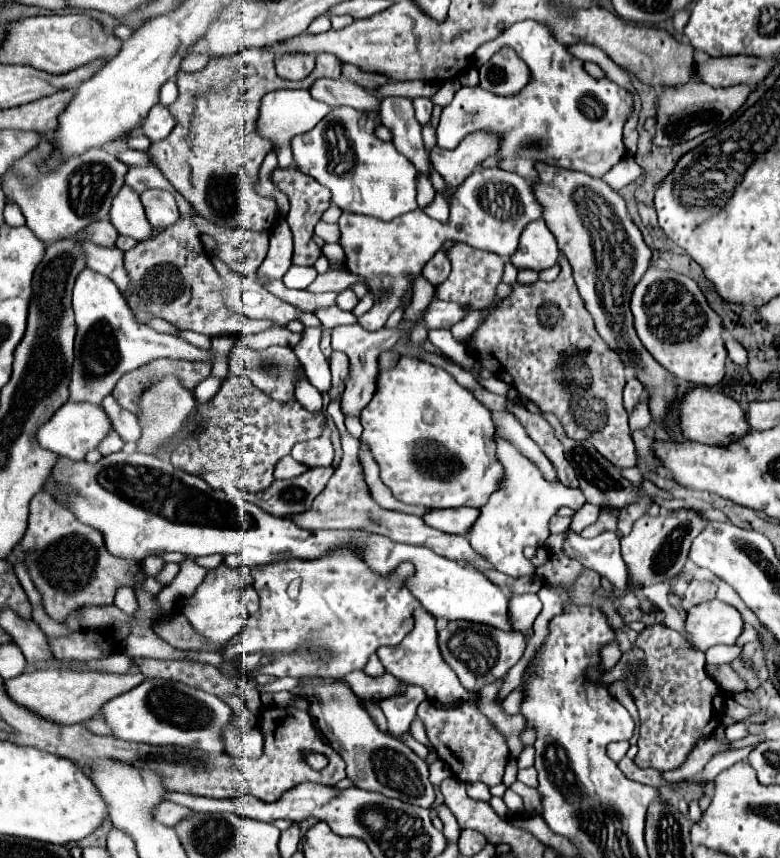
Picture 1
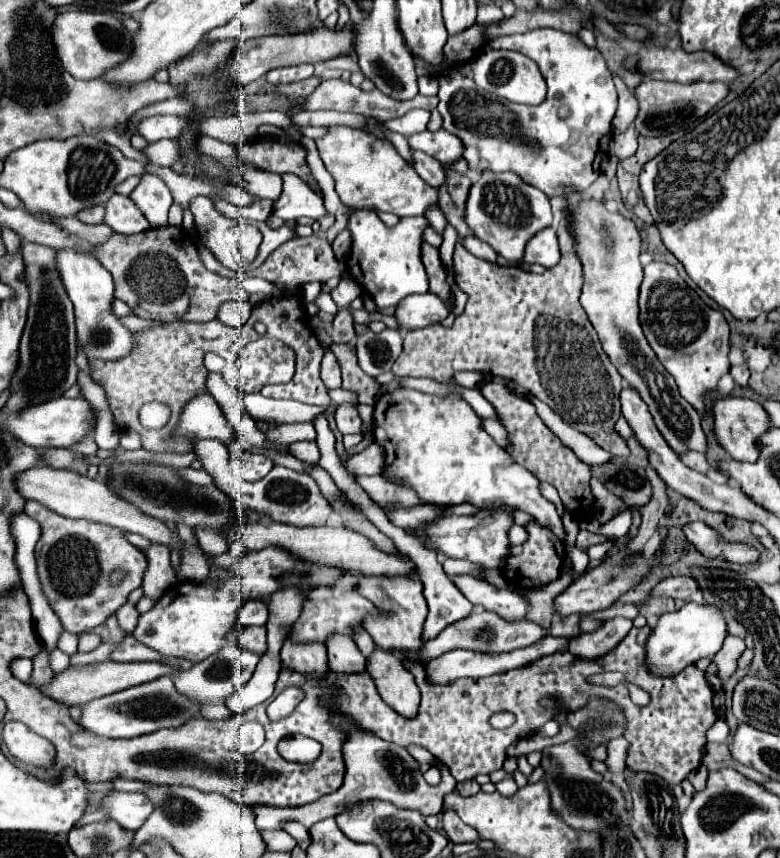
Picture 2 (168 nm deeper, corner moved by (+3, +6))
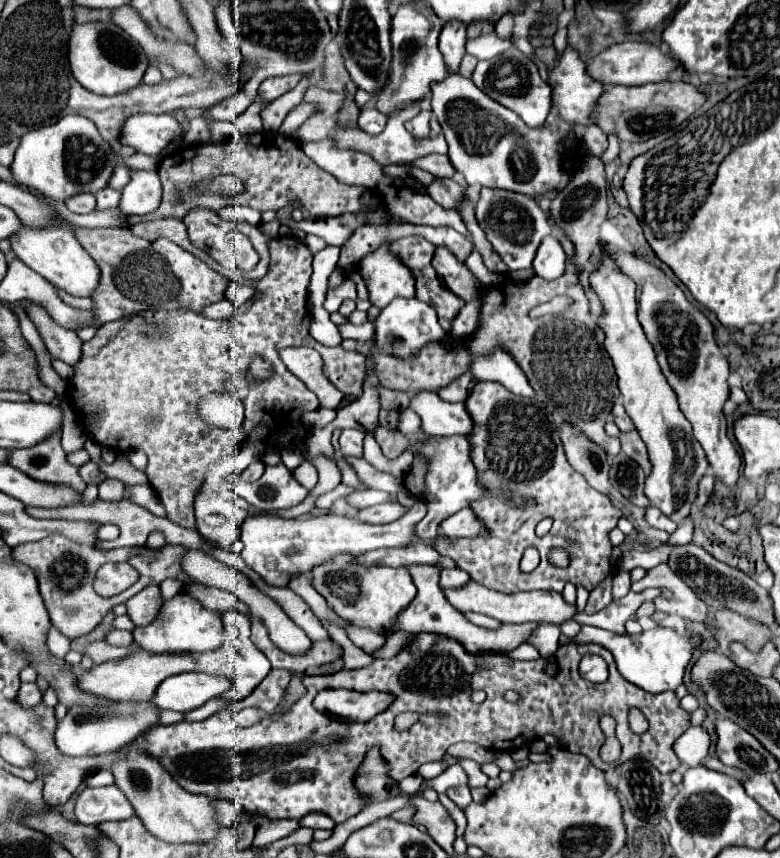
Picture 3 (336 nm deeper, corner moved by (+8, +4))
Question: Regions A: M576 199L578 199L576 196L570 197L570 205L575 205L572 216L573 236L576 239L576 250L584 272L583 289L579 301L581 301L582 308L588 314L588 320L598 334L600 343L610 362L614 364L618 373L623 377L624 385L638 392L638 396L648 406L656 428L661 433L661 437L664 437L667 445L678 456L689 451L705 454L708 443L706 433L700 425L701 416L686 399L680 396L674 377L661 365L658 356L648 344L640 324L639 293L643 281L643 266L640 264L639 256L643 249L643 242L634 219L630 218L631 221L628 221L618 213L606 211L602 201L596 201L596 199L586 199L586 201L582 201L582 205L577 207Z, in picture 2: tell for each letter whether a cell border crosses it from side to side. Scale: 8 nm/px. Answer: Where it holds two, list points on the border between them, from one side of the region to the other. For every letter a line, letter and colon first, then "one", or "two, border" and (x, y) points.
A: one

